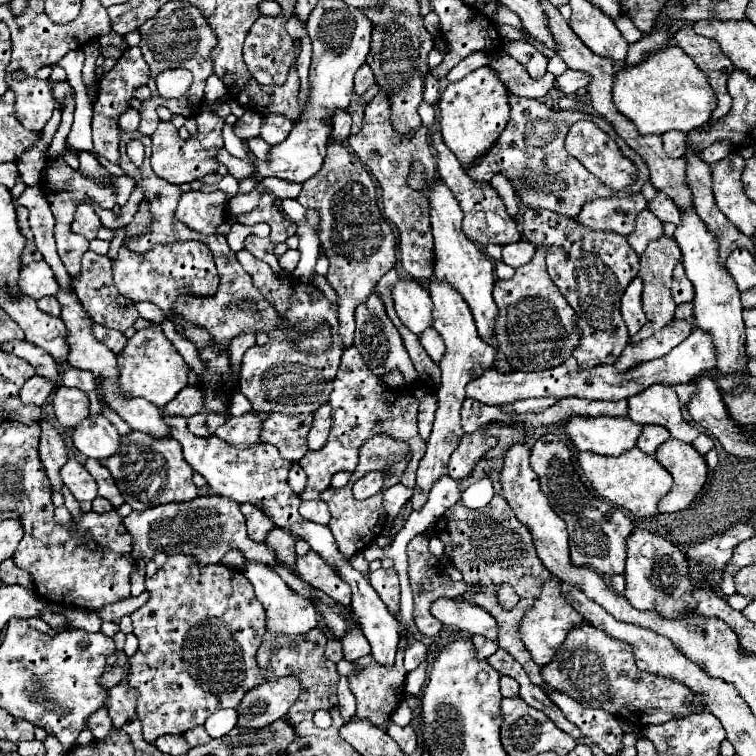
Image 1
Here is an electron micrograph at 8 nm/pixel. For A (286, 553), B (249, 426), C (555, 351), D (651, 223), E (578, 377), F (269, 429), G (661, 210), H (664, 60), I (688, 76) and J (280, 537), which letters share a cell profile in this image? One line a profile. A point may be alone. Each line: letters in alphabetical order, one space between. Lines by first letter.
A J
B
C
D
E
F
G
H I

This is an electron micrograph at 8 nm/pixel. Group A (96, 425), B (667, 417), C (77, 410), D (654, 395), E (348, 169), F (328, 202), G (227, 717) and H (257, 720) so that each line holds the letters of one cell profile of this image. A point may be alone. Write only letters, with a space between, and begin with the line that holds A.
A
B D
C
E F
G
H

